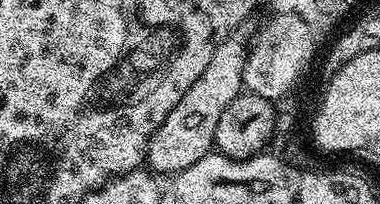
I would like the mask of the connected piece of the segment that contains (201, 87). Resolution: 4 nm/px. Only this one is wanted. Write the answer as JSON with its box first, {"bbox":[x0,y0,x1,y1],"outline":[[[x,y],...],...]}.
{"bbox":[146,22,253,176],"outline":[[[250,22],[240,25],[217,49],[213,49],[213,58],[205,65],[205,73],[189,85],[185,97],[173,105],[169,117],[161,121],[161,125],[147,142],[146,166],[160,176],[174,176],[180,171],[189,169],[201,157],[212,154],[217,133],[217,121],[221,121],[221,113],[225,113],[229,101],[244,90],[243,69],[247,60],[247,48],[253,38],[253,27]]]}

